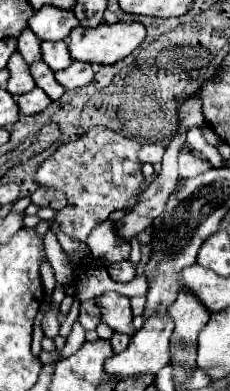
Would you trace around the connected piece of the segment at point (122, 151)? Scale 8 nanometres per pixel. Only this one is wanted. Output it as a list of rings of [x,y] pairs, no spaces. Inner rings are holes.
[[[92,127],[82,137],[62,143],[54,155],[50,155],[34,173],[34,181],[48,189],[60,189],[68,197],[68,205],[54,215],[54,223],[60,225],[60,231],[68,237],[86,243],[90,231],[106,221],[110,213],[124,209],[132,197],[138,197],[142,191],[142,171],[136,157],[140,143],[124,135],[114,133],[108,127]]]

